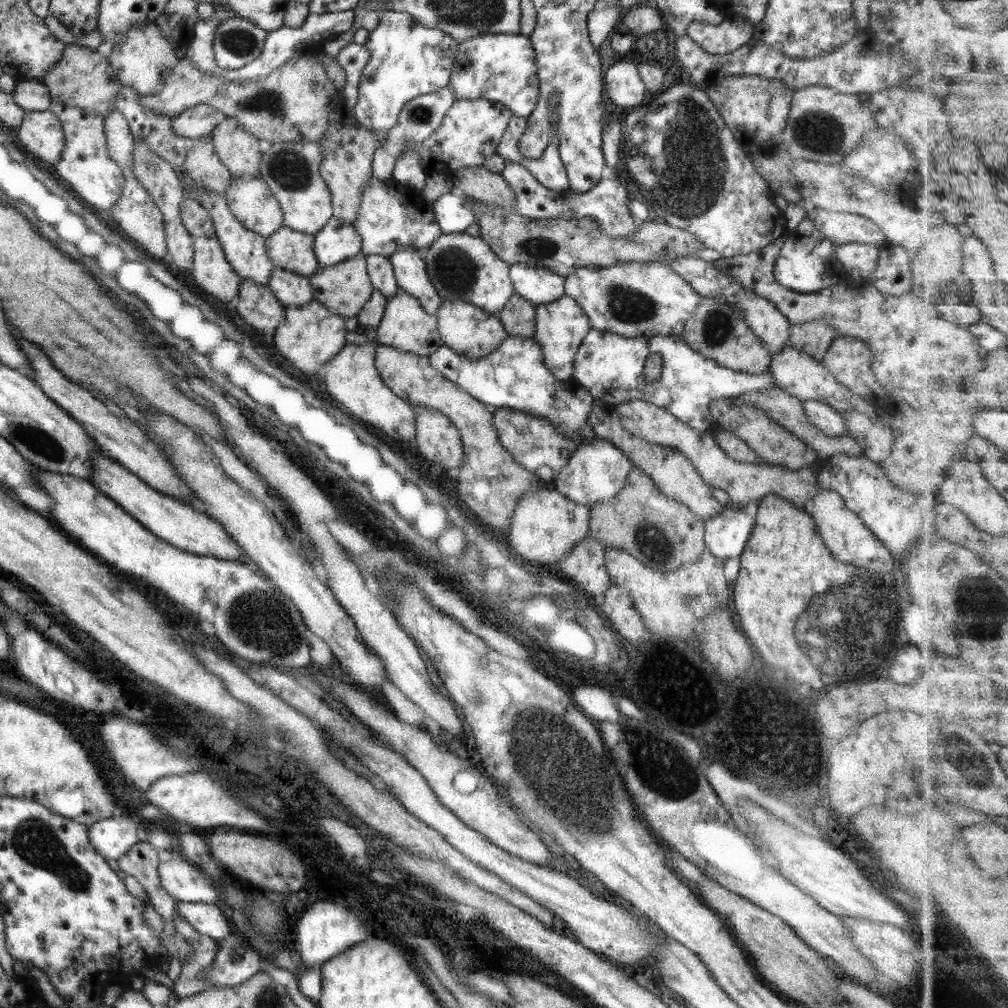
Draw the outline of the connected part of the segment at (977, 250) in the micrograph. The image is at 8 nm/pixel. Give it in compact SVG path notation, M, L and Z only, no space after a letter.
M969 231L966 232L964 243L965 274L973 284L996 284L1001 278L996 274L996 264L993 262L993 254L984 243Z

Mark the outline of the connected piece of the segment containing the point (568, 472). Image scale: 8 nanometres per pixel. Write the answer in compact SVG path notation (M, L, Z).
M596 437L590 444L579 446L552 483L566 498L584 507L591 507L598 502L608 502L620 493L633 467L633 462L619 448Z

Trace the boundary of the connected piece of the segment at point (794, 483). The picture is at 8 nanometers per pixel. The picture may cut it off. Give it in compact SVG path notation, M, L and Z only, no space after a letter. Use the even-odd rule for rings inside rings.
M625 400L620 404L613 404L618 411L622 426L636 438L660 444L670 445L678 449L698 471L698 474L712 488L721 488L728 493L731 504L744 509L754 500L761 501L767 494L776 494L790 502L794 507L805 510L809 500L819 492L818 477L822 465L791 471L786 467L758 466L757 463L741 464L732 460L724 450L718 446L716 439L709 432L697 431L678 420L667 407L658 407L644 400Z

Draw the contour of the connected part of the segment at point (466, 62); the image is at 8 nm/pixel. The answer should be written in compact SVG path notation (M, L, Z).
M486 34L460 42L448 86L454 91L456 99L486 99L502 103L514 116L528 118L536 106L539 95L537 64L531 40L527 36L513 34Z

